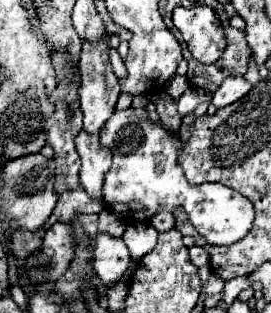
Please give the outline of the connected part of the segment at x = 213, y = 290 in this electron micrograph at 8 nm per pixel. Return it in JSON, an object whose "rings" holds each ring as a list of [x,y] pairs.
{"rings":[[[212,274],[210,280],[208,280],[206,286],[204,286],[204,292],[206,292],[206,294],[220,294],[222,288],[224,288],[224,280],[222,280],[218,274]]]}

